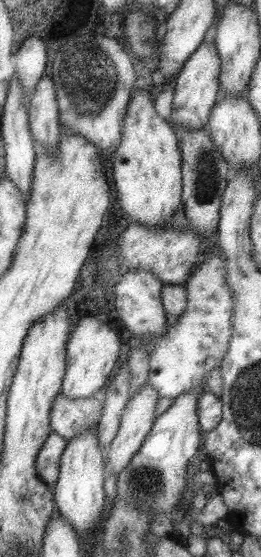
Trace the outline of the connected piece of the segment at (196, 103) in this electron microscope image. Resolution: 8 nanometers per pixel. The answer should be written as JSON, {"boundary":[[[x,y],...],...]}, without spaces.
{"boundary":[[[211,28],[204,43],[188,57],[180,75],[174,79],[174,99],[172,101],[171,118],[168,121],[174,126],[186,126],[191,128],[207,127],[207,123],[220,99],[220,57],[214,45],[215,31]]]}

